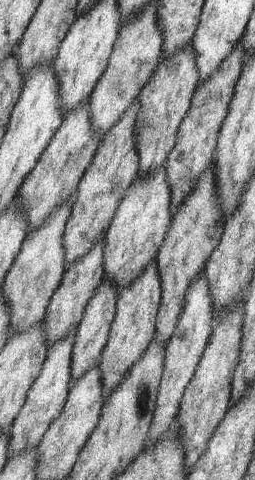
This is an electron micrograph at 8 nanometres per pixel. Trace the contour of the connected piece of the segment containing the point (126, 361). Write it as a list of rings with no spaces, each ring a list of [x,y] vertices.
[[[157,259],[146,267],[144,274],[125,288],[118,297],[118,316],[110,329],[110,340],[102,353],[100,370],[106,399],[121,385],[130,369],[146,355],[155,341],[158,313],[162,303],[162,281]]]

